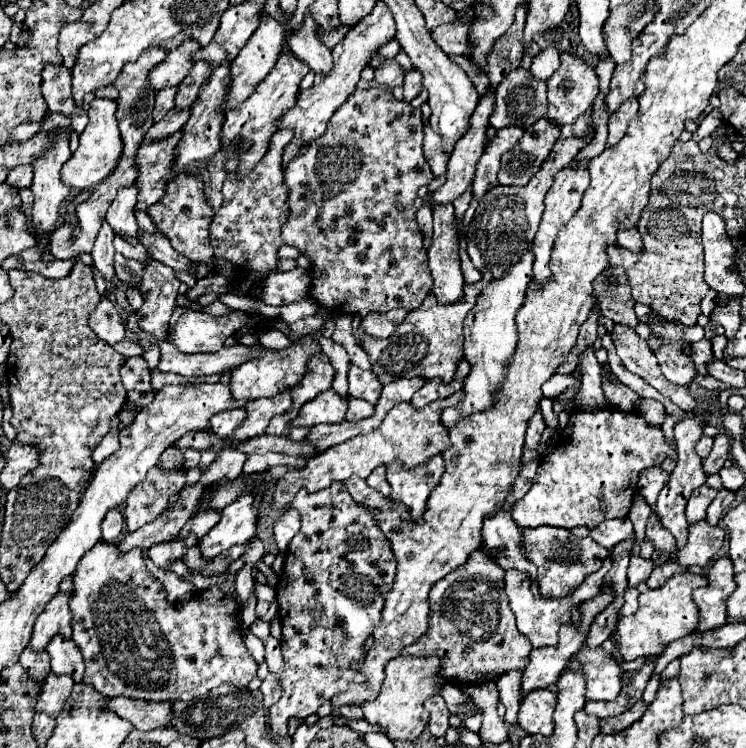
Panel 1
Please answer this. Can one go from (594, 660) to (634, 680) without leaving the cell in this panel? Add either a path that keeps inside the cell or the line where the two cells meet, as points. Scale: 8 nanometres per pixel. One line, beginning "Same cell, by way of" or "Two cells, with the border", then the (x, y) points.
Two cells, with the border (587, 701), (609, 702), (615, 700), (620, 695), (622, 689), (623, 671)

